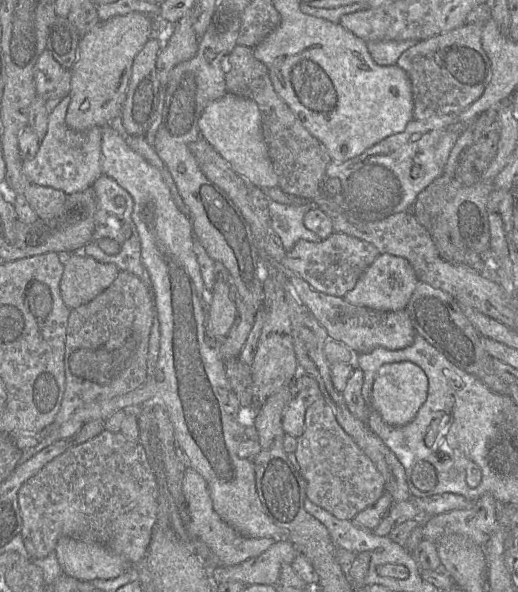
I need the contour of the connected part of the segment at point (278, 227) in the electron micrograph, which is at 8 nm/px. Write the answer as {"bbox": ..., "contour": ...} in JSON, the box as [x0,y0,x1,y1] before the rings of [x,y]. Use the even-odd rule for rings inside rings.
{"bbox":[269,201,319,252],"contour":[[[269,201],[269,213],[272,231],[280,238],[286,252],[289,252],[299,240],[319,242],[319,236],[304,225],[304,215],[311,209],[311,203],[286,205]]]}

